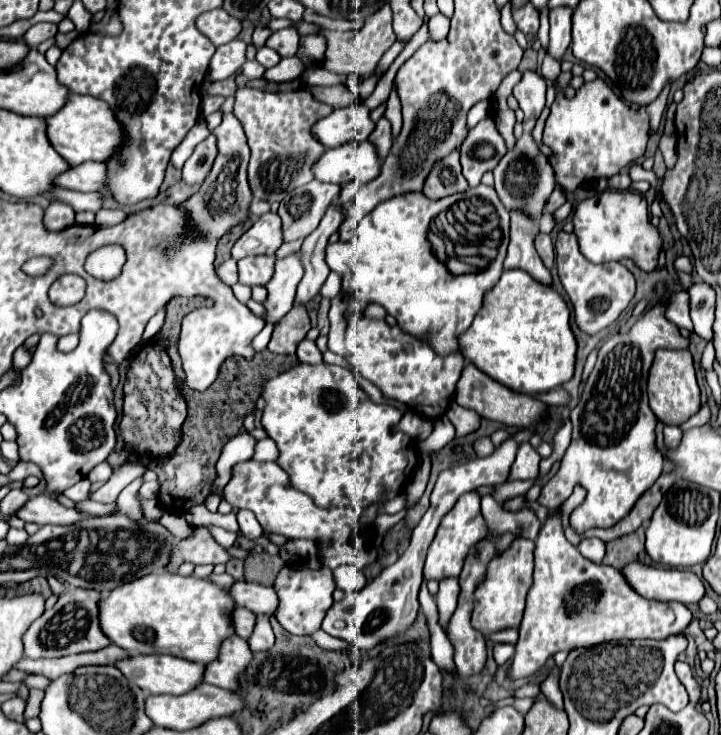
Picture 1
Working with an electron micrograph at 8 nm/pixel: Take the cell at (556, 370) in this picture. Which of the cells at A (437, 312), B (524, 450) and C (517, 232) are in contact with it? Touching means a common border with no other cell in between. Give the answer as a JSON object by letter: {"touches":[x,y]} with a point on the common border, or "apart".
{"A":{"touches":[477,312]},"B":"apart","C":{"touches":[529,275]}}

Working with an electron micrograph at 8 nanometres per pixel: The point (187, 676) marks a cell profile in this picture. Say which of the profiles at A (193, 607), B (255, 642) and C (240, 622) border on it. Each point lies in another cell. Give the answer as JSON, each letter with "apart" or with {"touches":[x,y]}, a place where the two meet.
{"A":{"touches":[169,655]},"B":"apart","C":"apart"}

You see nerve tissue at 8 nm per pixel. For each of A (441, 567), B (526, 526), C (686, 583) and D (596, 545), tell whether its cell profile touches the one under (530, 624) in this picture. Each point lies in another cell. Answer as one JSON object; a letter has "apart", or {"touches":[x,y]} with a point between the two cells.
{"A":"apart","B":{"touches":[538,532]},"C":{"touches":[647,597]},"D":{"touches":[587,558]}}

